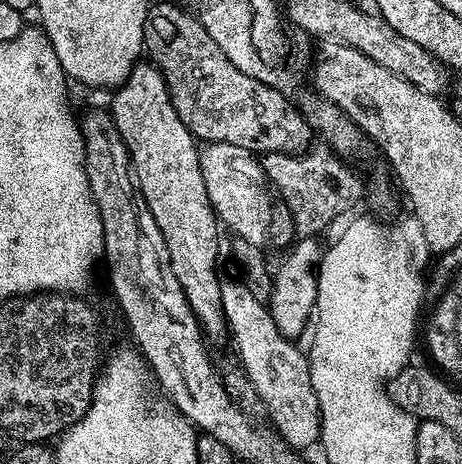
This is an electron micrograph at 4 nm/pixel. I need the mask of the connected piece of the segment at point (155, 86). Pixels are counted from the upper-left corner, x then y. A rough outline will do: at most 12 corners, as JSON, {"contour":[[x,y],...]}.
{"contour":[[157,65],[112,116],[207,338],[227,336],[220,222]]}

